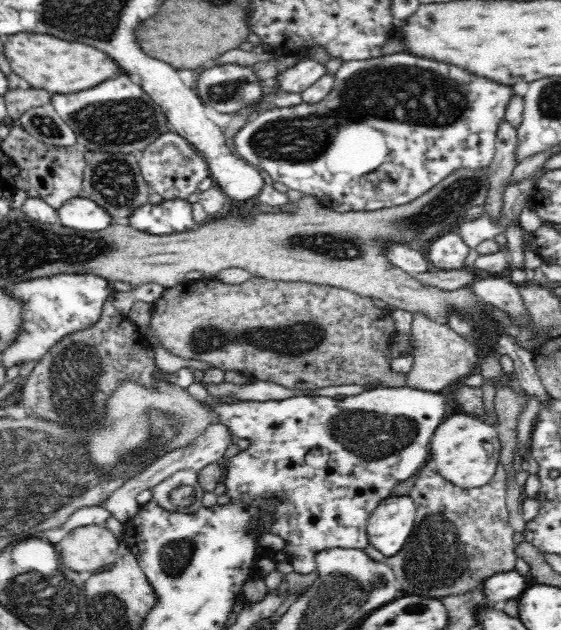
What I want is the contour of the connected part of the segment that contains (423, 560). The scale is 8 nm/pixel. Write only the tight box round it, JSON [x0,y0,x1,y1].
[382,463,517,598]

